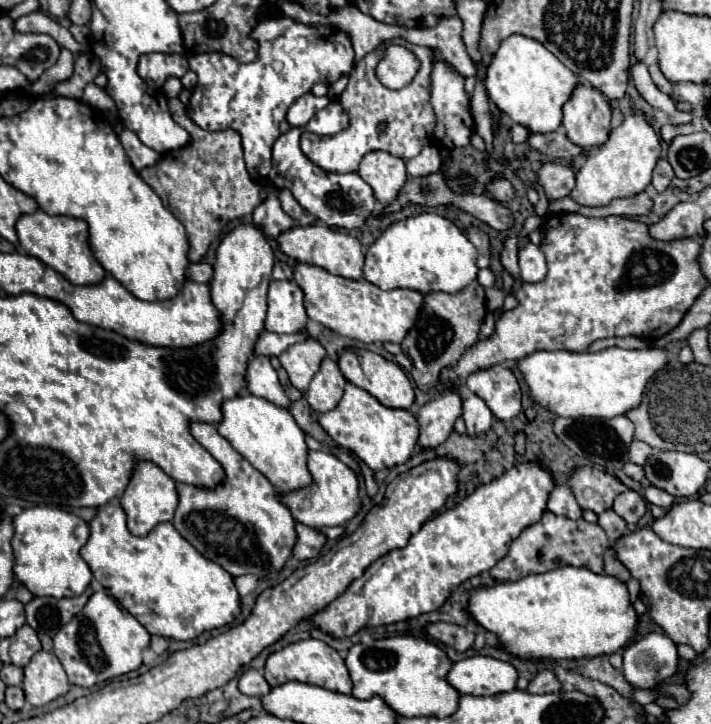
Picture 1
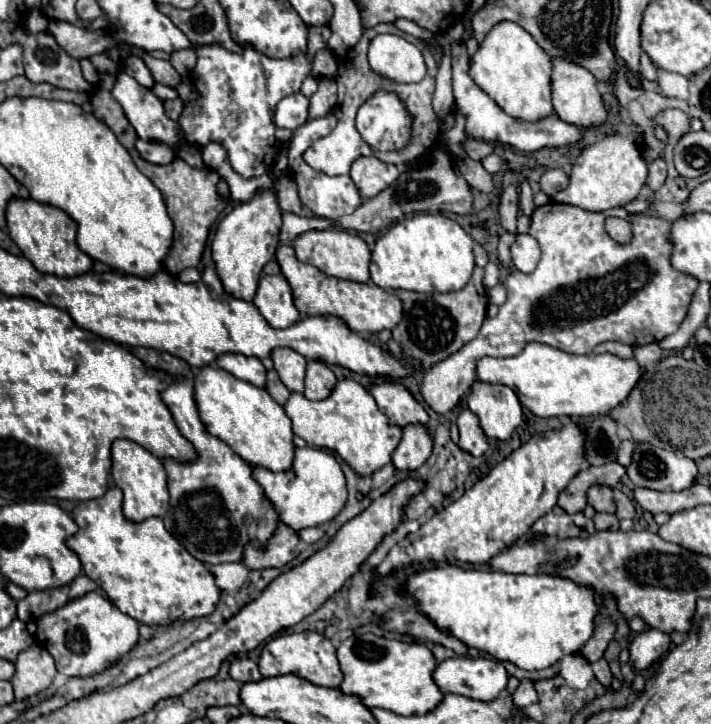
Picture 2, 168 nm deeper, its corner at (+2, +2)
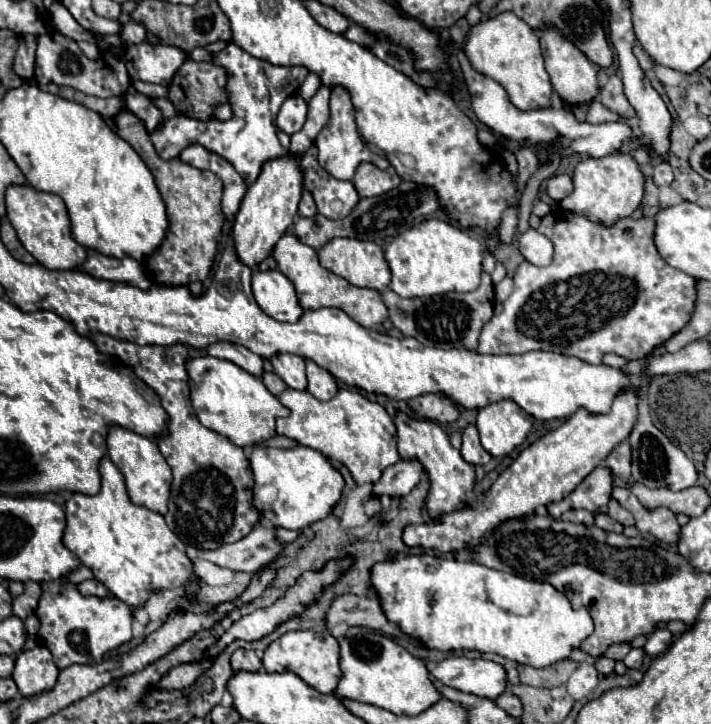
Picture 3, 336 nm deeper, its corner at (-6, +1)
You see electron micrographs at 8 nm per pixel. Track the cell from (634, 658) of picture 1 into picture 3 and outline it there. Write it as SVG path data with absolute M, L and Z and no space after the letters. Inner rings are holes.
M656 629L656 631L648 637L648 641L646 641L646 645L644 645L644 651L646 651L650 657L656 657L656 655L664 653L664 651L670 647L670 643L672 643L672 633L670 633L668 629Z

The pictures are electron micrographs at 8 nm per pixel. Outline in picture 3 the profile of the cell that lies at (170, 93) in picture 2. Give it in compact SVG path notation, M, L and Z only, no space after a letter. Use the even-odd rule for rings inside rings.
M132 81L132 87L138 93L144 93L146 97L152 97L152 99L168 95L168 89L164 85L152 85L152 83L144 83L144 81Z

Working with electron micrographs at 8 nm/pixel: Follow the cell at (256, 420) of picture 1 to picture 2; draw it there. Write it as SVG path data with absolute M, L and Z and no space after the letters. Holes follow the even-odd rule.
M204 366L194 380L194 400L206 430L226 442L242 460L274 472L288 470L294 458L292 422L264 388L234 378L216 366Z

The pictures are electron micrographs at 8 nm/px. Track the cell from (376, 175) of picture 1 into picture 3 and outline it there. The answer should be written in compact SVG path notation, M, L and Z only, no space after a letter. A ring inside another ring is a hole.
M360 163L356 169L356 175L352 179L360 197L382 195L382 193L394 189L396 185L400 185L400 181L402 179L398 177L398 173L394 169L382 171L374 163Z

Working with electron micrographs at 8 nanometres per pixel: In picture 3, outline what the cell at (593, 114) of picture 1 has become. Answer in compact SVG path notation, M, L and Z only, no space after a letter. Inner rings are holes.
M544 29L544 31L540 31L540 45L542 45L544 61L546 61L546 71L550 75L552 87L558 93L558 97L566 105L570 105L570 107L588 109L590 103L600 93L596 67L570 41L564 41L564 37L560 37L560 33L556 33L556 29Z

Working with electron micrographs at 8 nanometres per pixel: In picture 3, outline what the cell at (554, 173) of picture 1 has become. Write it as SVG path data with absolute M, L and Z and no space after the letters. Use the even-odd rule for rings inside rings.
M554 175L548 179L548 187L546 187L548 195L554 201L564 199L568 193L572 193L572 179L568 175Z

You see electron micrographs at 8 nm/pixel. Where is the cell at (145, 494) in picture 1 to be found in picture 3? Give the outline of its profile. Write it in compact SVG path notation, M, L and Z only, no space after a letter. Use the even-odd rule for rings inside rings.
M114 425L114 427L110 427L110 433L108 433L108 457L122 471L122 475L126 479L126 489L128 489L130 501L134 505L146 507L146 509L156 511L160 515L168 513L172 471L166 463L166 459L162 457L158 445L152 439Z

